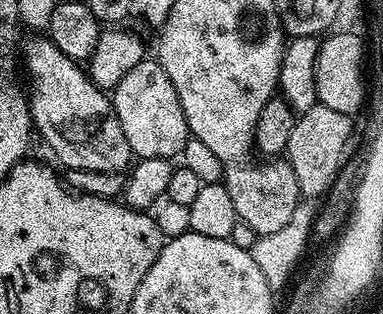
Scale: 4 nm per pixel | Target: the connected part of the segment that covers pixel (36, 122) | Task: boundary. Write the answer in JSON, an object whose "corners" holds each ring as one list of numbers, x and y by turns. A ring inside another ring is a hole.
{"corners":[[47,37,41,39,28,39,25,38,22,43,22,67,28,70,28,83,32,86,32,91,28,95,28,107,32,110,32,125,37,136,41,135,42,138,48,142,50,150,56,154,58,162,64,166,68,171,118,171,123,172,125,168,133,162,134,156,130,149,130,141,126,141,126,133,122,133,122,125,118,125,118,117,114,113,114,105,111,98,93,81,88,75,87,70,77,60,66,57,66,53,62,53,62,49,58,49,58,45,54,45,52,40]]}

